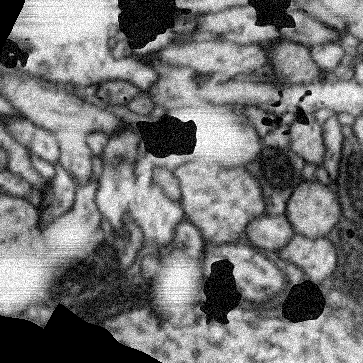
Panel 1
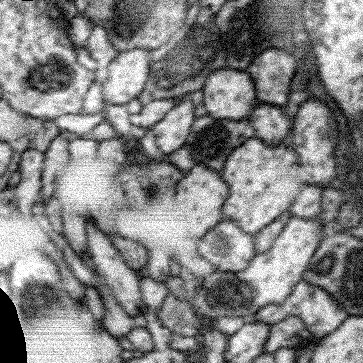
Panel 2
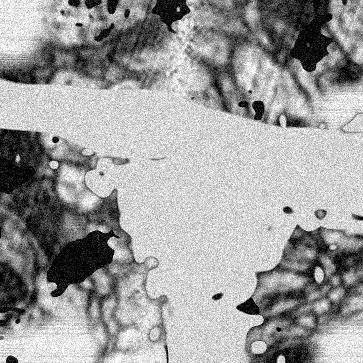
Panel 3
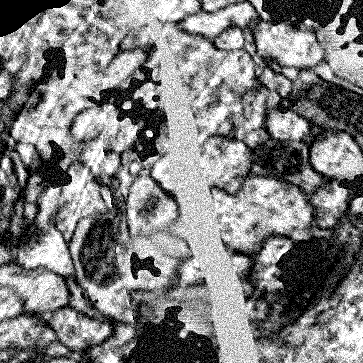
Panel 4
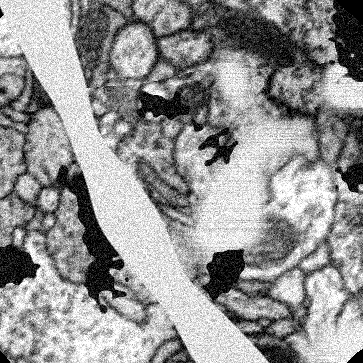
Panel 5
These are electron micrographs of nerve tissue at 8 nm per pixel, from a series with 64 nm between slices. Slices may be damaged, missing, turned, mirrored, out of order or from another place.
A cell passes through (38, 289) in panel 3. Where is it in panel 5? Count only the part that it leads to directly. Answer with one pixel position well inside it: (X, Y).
(49, 155)

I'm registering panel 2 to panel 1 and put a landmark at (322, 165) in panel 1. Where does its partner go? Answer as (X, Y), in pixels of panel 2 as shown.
(185, 108)

